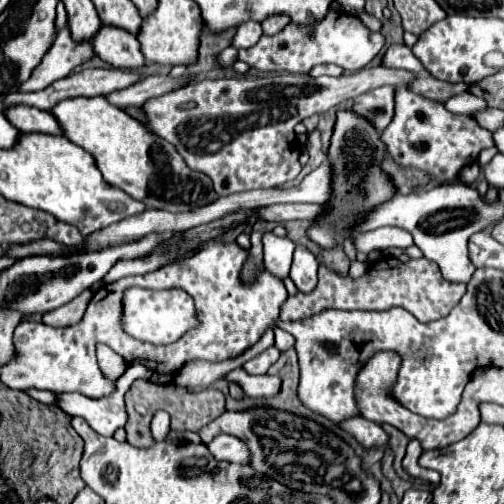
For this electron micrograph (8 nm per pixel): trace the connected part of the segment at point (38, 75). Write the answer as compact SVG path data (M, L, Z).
M65 27L59 31L59 35L57 35L53 47L49 49L47 57L43 59L43 63L33 71L29 81L25 81L21 85L21 91L41 91L41 89L49 87L53 81L71 75L75 67L87 63L93 57L95 57L95 53L93 53L91 43L75 41L71 37L69 27Z

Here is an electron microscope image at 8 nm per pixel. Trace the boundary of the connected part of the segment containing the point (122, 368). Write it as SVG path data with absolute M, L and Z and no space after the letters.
M103 343L97 345L97 363L101 373L107 375L111 381L117 381L127 371L127 363L123 363L123 357L119 357L113 349Z

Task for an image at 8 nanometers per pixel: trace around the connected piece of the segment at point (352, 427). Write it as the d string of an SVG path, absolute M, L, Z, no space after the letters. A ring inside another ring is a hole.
M365 417L347 419L347 421L341 423L341 427L345 431L349 431L363 447L375 447L375 445L385 445L387 443L385 431L377 423L367 421Z

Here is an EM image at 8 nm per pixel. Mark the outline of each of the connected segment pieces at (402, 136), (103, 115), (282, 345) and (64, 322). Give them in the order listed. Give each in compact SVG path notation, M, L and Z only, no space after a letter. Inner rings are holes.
M395 87L395 117L381 137L395 163L417 167L433 175L435 181L423 189L417 189L415 193L427 191L437 187L441 181L457 177L461 167L473 163L483 149L493 147L491 133L479 127L471 115L453 115L443 103L421 97L407 87Z
M71 97L59 101L51 115L63 125L63 135L93 155L101 175L113 187L125 191L133 199L145 203L147 209L163 209L171 213L191 211L215 201L211 179L205 173L187 169L183 157L171 143L151 133L143 123L129 117L103 97Z
M275 327L275 347L277 347L279 351L287 351L289 347L293 347L293 343L295 343L293 335L289 335L287 331Z
M87 289L87 291L83 291L79 297L75 297L73 301L69 301L67 305L63 305L63 307L59 307L59 309L53 309L51 313L45 313L41 321L43 321L45 325L51 325L51 327L77 325L77 323L83 319L83 313L85 313L87 303L89 303L91 297L93 297L93 293Z

